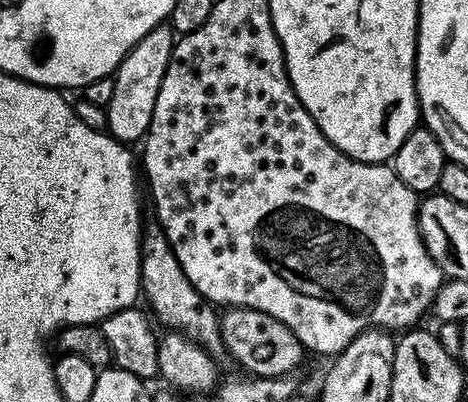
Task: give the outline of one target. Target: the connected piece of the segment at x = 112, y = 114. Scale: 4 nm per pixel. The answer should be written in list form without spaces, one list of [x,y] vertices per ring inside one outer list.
[[[168,22],[159,24],[142,37],[123,57],[115,74],[112,76],[115,93],[105,108],[105,126],[108,134],[120,143],[133,145],[133,142],[144,140],[149,132],[151,117],[155,113],[155,97],[159,97],[159,85],[167,73],[167,65],[173,56],[175,32]]]

